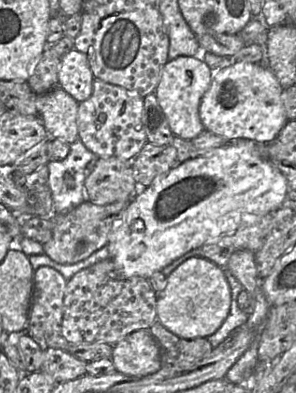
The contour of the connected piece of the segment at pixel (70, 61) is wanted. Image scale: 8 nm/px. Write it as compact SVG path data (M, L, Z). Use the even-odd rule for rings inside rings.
M73 49L62 56L58 71L58 86L78 103L92 95L94 79L84 53Z

